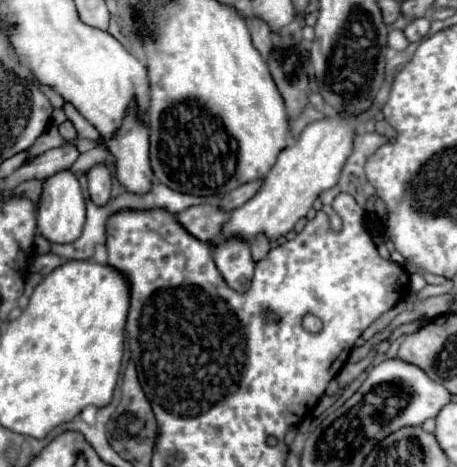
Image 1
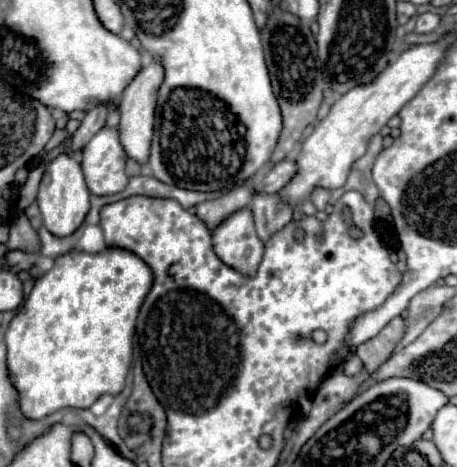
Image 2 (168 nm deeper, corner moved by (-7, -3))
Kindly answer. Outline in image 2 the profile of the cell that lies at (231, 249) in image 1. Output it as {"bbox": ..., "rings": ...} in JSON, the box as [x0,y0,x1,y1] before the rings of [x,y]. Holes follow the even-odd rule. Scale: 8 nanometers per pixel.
{"bbox":[213,209,263,277],"rings":[[[241,209],[213,231],[217,257],[235,271],[255,277],[263,257],[263,243],[255,233],[249,209]]]}

